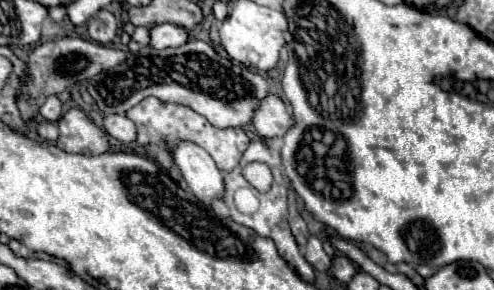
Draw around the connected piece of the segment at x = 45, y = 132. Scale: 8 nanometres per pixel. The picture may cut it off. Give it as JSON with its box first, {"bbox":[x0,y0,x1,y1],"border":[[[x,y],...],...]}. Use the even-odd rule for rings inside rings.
{"bbox":[37,120,59,142],"border":[[[45,120],[45,122],[39,122],[37,130],[39,130],[41,138],[43,138],[43,140],[49,140],[49,142],[55,142],[57,136],[59,136],[59,128],[57,128],[55,122],[47,122],[47,120]]]}

